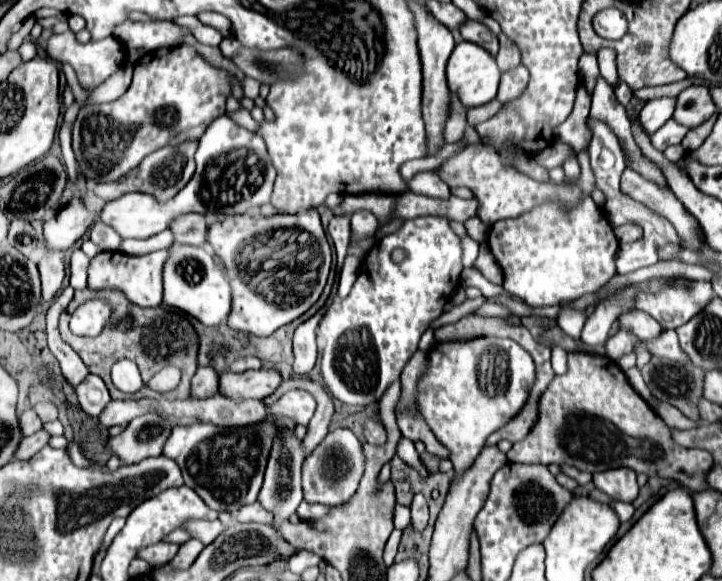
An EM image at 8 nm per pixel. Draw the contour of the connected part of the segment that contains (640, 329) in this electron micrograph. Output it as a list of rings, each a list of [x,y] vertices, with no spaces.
[[[642,310],[626,312],[626,314],[622,314],[618,318],[618,322],[620,322],[622,330],[632,332],[634,336],[638,336],[642,340],[648,340],[648,338],[652,338],[652,336],[662,332],[662,326],[654,318],[650,318],[650,314],[642,312]]]

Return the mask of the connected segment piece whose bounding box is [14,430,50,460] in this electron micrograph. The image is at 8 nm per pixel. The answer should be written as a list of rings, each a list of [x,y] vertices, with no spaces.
[[[44,430],[36,432],[34,436],[22,438],[22,442],[18,444],[18,448],[14,452],[14,460],[28,460],[28,458],[32,458],[42,446],[48,444],[48,440],[50,440],[50,436]]]

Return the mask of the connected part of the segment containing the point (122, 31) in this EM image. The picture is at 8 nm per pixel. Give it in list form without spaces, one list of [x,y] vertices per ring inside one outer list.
[[[124,20],[112,30],[112,36],[124,48],[144,48],[148,52],[164,46],[178,46],[190,34],[192,34],[190,28],[180,26],[174,20],[148,20],[148,22]]]

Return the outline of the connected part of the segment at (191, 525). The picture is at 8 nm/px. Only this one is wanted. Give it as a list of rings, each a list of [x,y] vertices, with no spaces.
[[[186,520],[182,524],[182,530],[186,530],[192,538],[198,538],[206,546],[224,530],[220,520]]]

